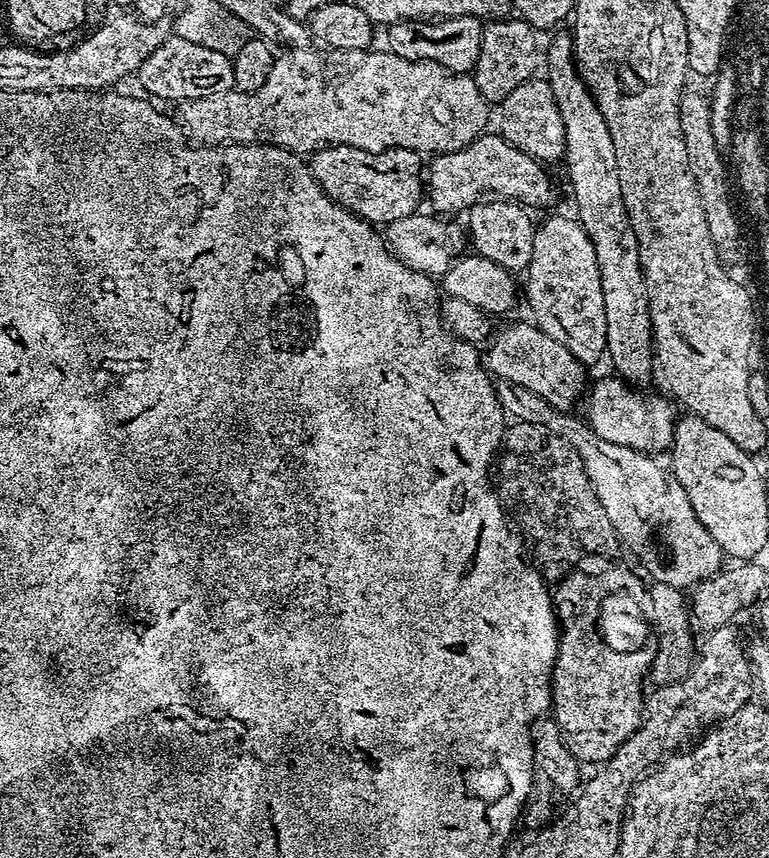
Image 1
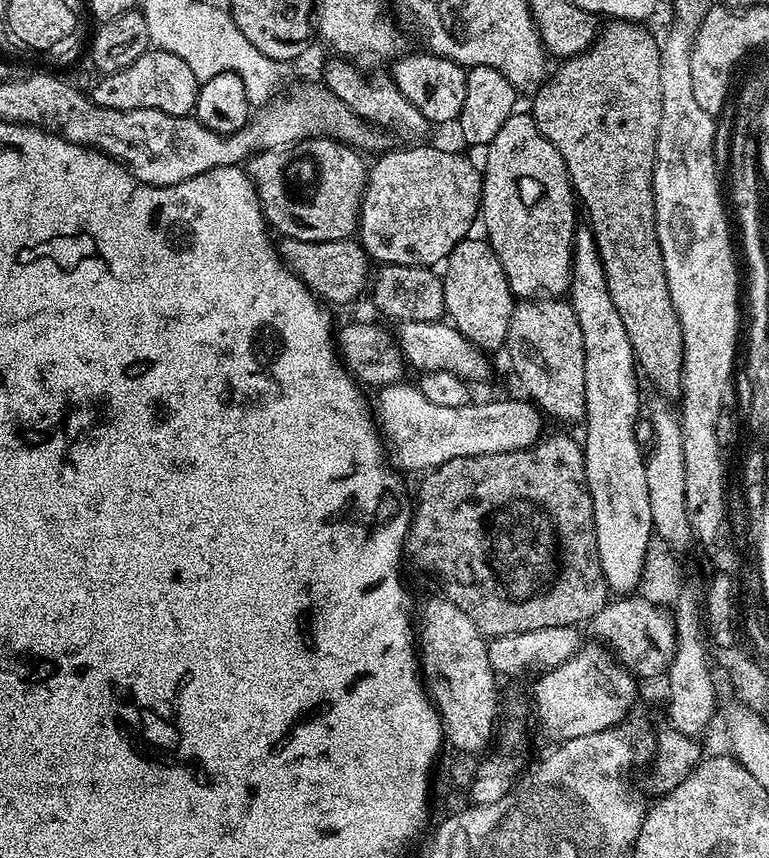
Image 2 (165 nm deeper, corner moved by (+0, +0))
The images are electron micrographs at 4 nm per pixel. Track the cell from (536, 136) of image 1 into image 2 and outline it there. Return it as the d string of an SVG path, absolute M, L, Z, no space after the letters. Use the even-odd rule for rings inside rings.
M513 111L512 115L506 118L506 122L502 122L502 130L494 134L492 143L486 148L487 183L489 180L498 190L516 192L517 208L499 208L496 204L485 203L482 220L484 216L484 228L492 232L491 246L501 262L506 282L509 283L514 297L540 296L543 292L548 296L563 297L572 284L572 243L576 240L578 227L578 201L572 191L572 181L568 178L562 154L539 132L531 115L527 111L520 111Z

